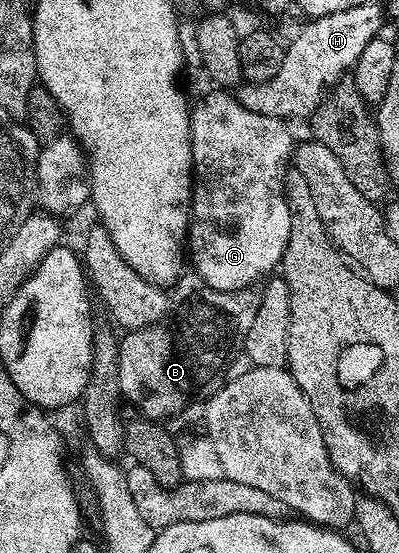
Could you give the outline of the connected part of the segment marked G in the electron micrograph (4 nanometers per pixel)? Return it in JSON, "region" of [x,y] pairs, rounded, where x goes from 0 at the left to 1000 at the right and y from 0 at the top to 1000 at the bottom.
{"region":[[[539,161],[531,172],[519,172],[499,188],[476,195],[479,203],[479,307],[484,311],[484,336],[479,340],[479,407],[469,412],[466,445],[474,448],[474,476],[489,481],[489,490],[531,519],[541,530],[564,526],[607,526],[639,515],[649,503],[677,499],[679,490],[709,474],[709,459],[729,427],[724,407],[724,371],[714,344],[714,311],[724,302],[724,289],[734,280],[734,257],[729,237],[707,215],[664,212],[654,204],[634,204],[634,197],[614,197],[586,170],[559,161]]]}

